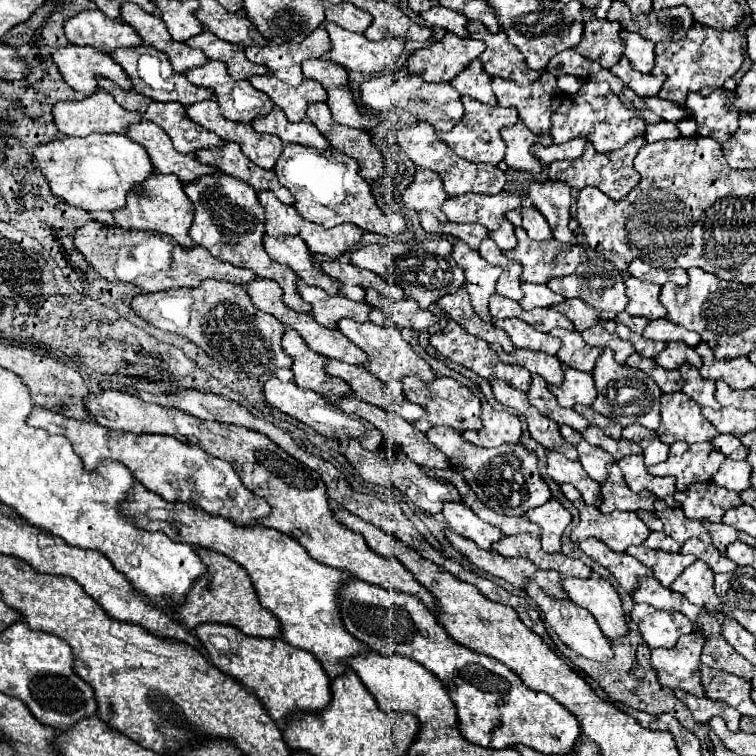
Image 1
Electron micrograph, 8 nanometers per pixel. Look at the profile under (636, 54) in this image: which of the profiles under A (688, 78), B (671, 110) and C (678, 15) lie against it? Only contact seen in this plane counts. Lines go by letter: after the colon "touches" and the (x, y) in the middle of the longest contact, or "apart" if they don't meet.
A: touches (654, 57)
B: apart
C: touches (639, 34)

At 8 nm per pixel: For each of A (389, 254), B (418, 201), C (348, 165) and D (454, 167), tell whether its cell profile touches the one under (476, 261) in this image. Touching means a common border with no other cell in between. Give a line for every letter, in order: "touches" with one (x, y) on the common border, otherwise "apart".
A: touches (458, 265)
B: apart
C: apart
D: apart

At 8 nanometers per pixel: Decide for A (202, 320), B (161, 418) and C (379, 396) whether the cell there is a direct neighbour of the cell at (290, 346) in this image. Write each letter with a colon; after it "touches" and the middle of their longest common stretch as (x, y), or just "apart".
A: touches (284, 351)
B: apart
C: touches (337, 377)

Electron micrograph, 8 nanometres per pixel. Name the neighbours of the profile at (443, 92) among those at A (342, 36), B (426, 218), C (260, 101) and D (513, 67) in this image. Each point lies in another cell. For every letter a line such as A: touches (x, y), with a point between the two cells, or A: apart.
A: touches (377, 74)
B: apart
C: apart
D: apart

